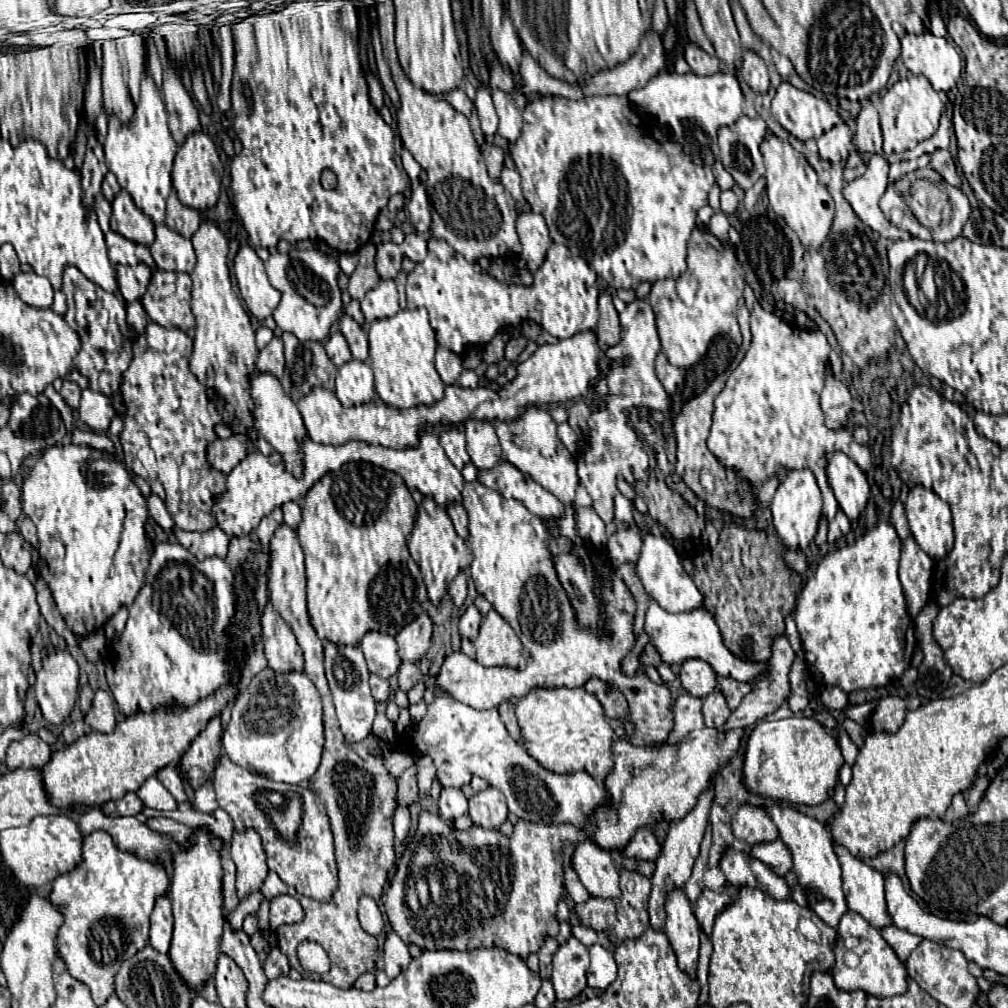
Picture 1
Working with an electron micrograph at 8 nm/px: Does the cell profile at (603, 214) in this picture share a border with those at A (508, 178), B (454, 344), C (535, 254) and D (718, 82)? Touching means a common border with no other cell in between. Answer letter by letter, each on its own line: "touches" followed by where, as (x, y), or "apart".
A: touches (520, 185)
B: touches (571, 251)
C: touches (536, 213)
D: touches (686, 154)

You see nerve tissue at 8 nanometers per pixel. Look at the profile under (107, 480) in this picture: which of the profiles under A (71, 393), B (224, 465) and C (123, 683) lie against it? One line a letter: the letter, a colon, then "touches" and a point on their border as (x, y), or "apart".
A: apart
B: apart
C: touches (142, 584)

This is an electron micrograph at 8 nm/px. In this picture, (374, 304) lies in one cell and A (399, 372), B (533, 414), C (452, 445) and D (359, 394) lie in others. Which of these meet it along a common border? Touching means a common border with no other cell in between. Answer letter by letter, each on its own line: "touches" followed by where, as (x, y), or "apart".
A: touches (386, 317)
B: apart
C: apart
D: apart

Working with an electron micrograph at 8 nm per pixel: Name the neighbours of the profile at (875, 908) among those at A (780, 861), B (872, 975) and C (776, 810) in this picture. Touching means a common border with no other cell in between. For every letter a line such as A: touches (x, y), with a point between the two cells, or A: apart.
A: apart
B: touches (864, 918)
C: touches (840, 875)

